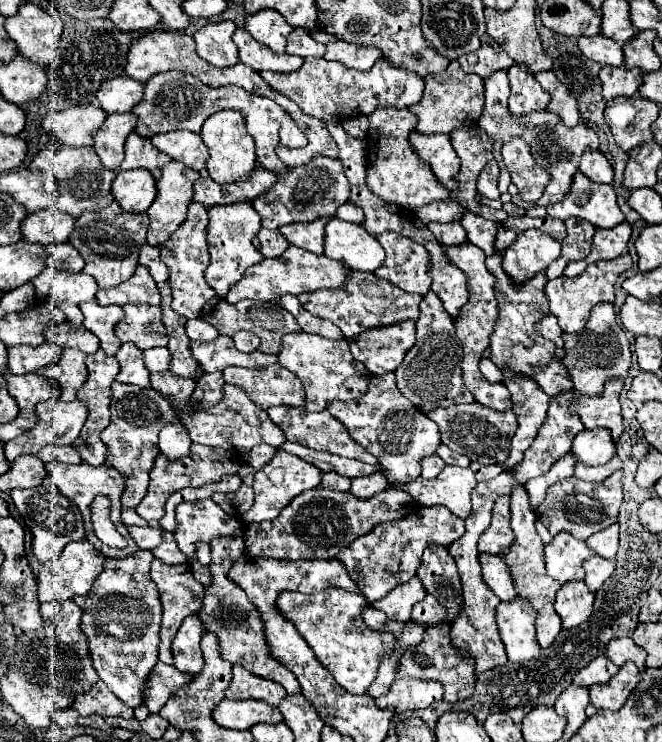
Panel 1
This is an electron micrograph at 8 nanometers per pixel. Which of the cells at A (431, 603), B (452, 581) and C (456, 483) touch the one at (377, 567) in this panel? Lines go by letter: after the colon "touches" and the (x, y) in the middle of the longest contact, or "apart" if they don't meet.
A: apart
B: touches (424, 551)
C: touches (445, 507)

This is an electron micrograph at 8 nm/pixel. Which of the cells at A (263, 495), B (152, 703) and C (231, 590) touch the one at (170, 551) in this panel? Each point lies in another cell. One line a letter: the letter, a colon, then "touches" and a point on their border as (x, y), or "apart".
A: apart
B: apart
C: apart

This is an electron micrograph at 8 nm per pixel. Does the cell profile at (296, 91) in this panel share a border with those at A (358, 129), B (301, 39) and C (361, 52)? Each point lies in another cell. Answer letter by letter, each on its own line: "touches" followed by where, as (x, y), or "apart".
A: touches (354, 117)
B: touches (314, 56)
C: touches (351, 67)

